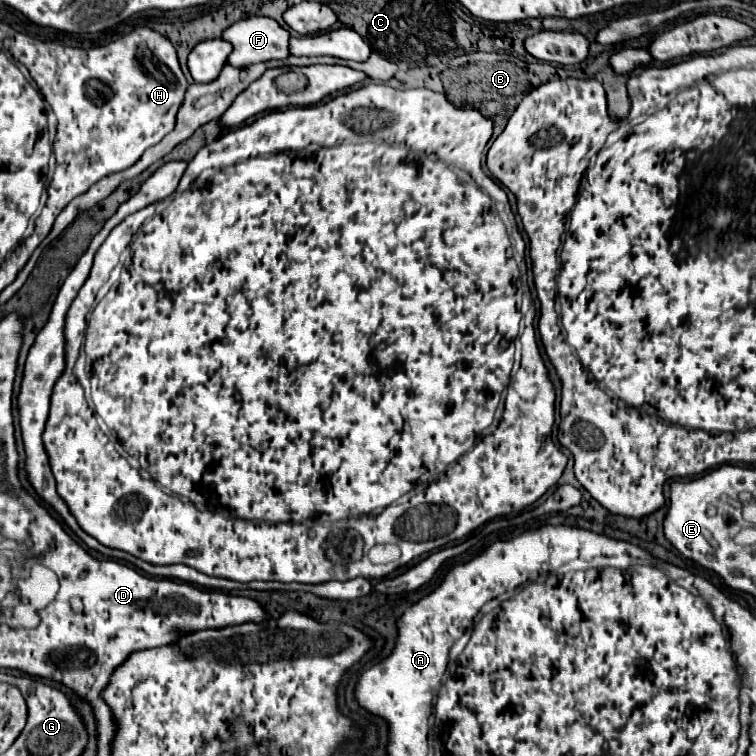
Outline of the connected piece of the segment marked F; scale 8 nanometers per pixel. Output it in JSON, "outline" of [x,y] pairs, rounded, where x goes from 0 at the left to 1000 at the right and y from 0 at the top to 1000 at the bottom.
{"outline":[[[357,22],[317,25],[294,44],[294,52],[307,60],[302,86],[317,91],[357,78],[378,78],[384,73],[381,41]]]}

